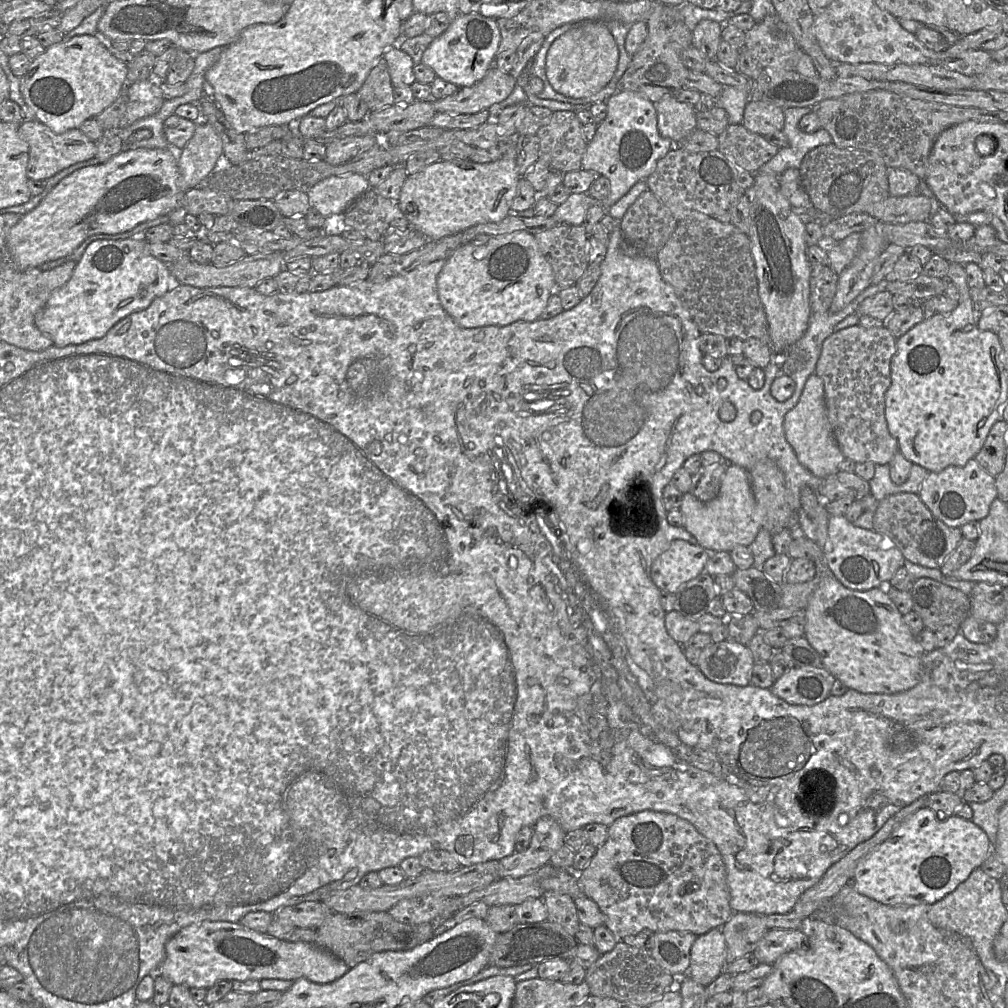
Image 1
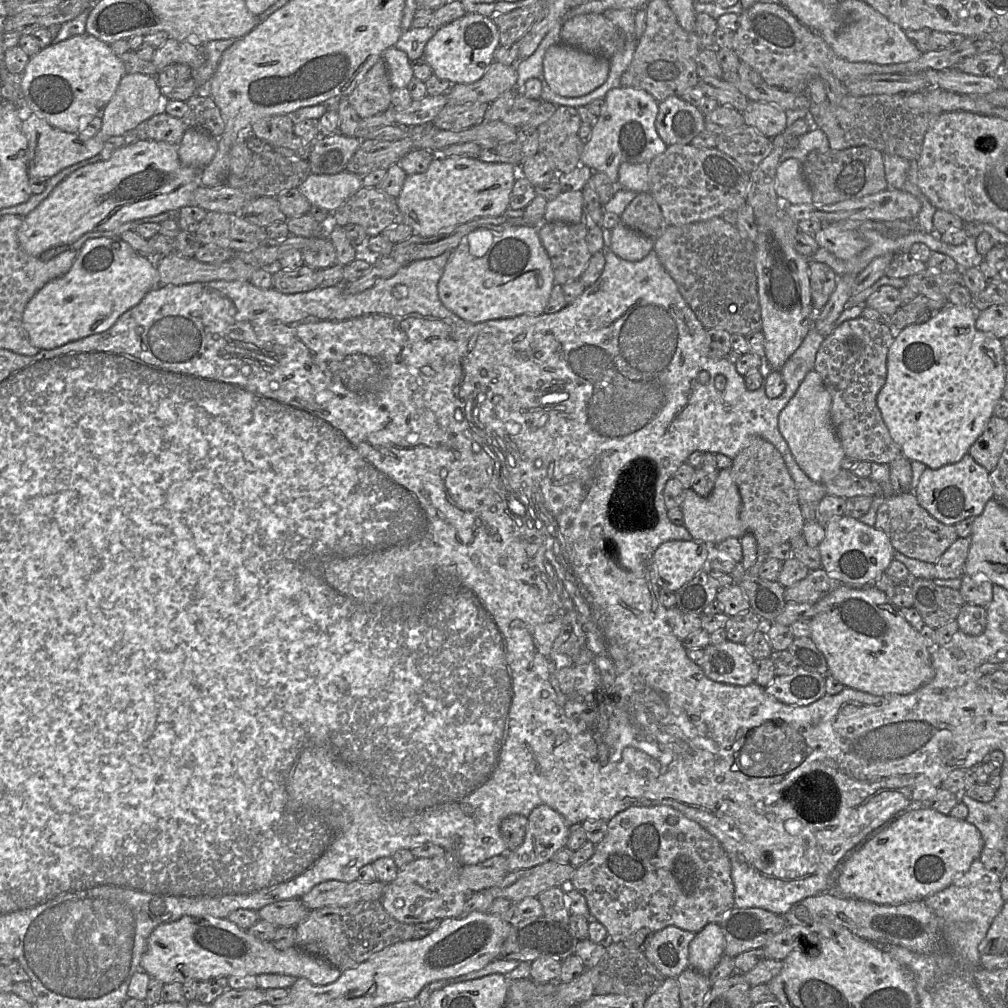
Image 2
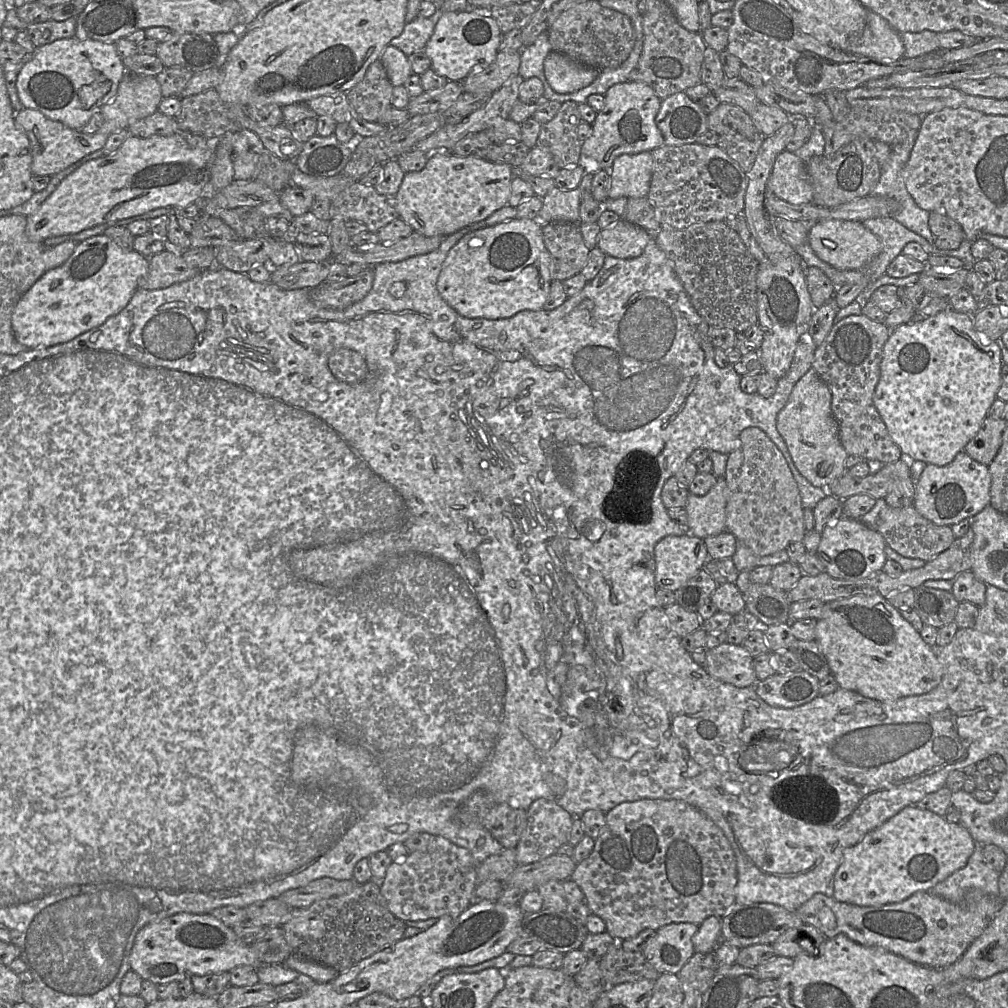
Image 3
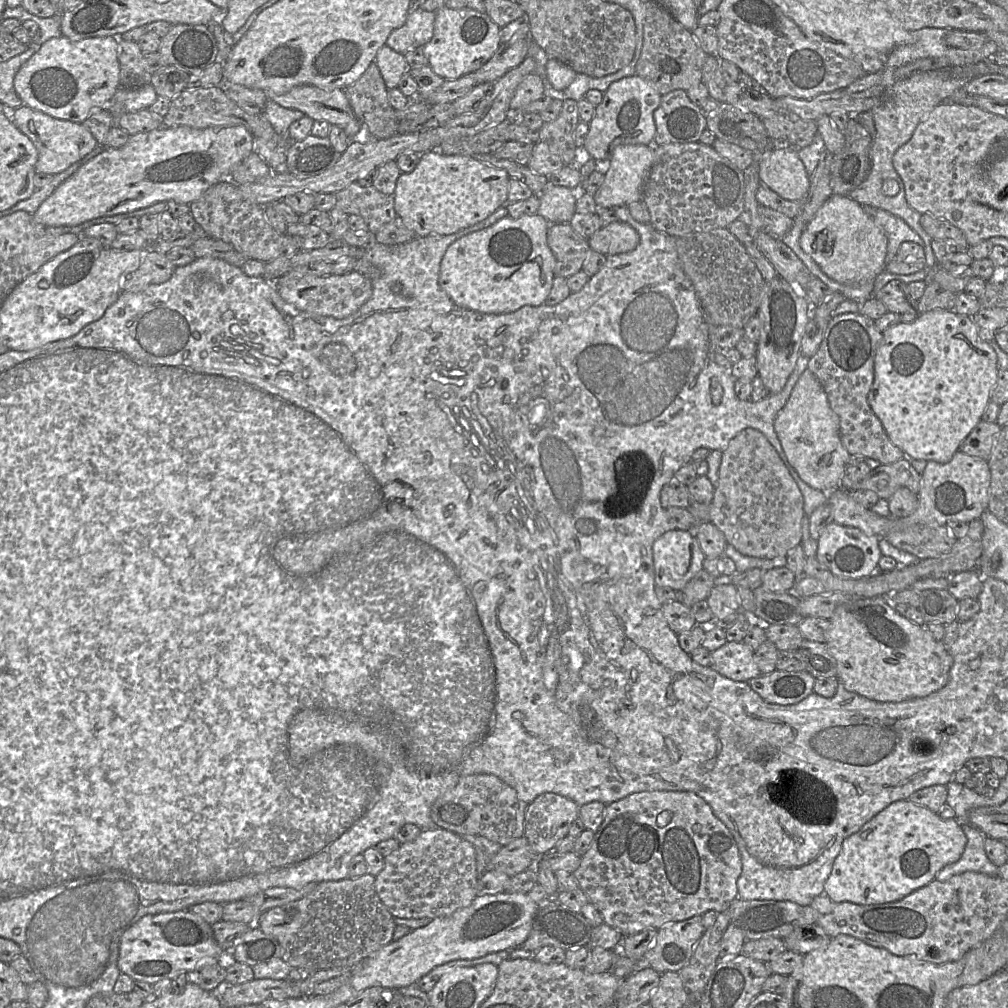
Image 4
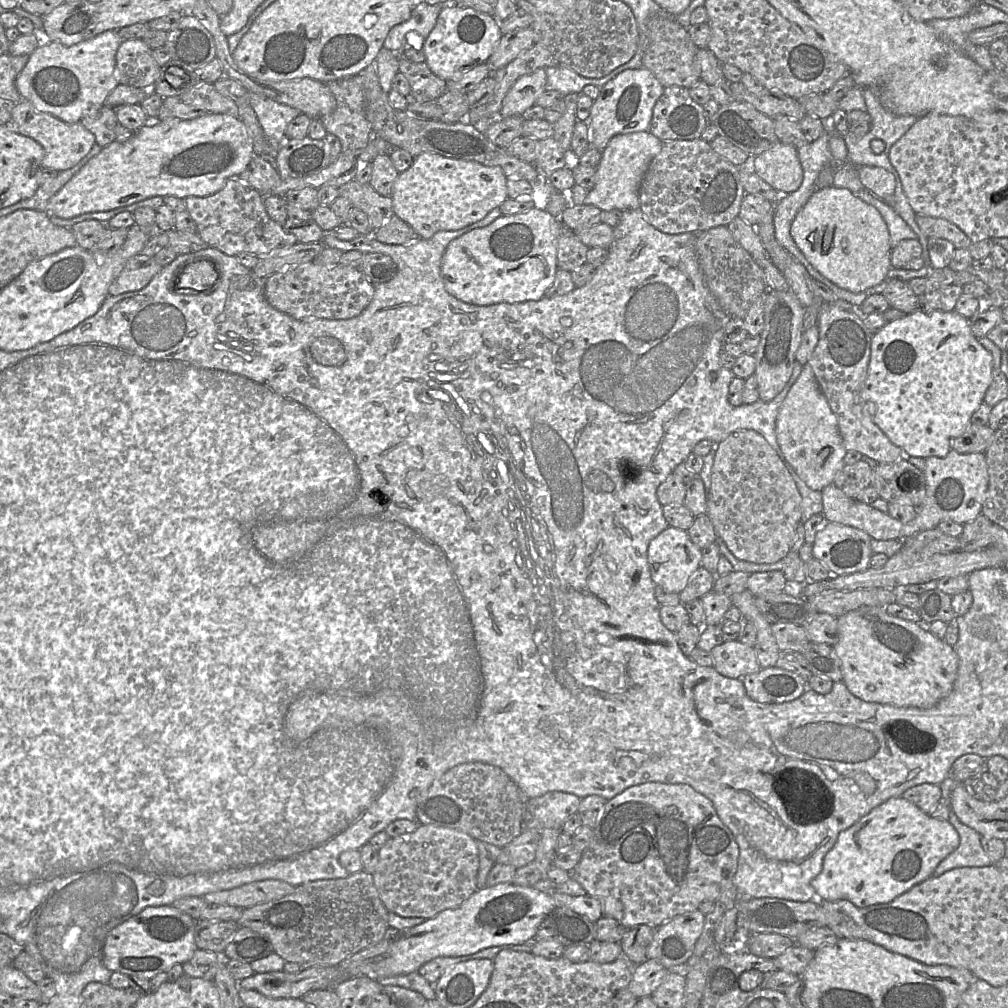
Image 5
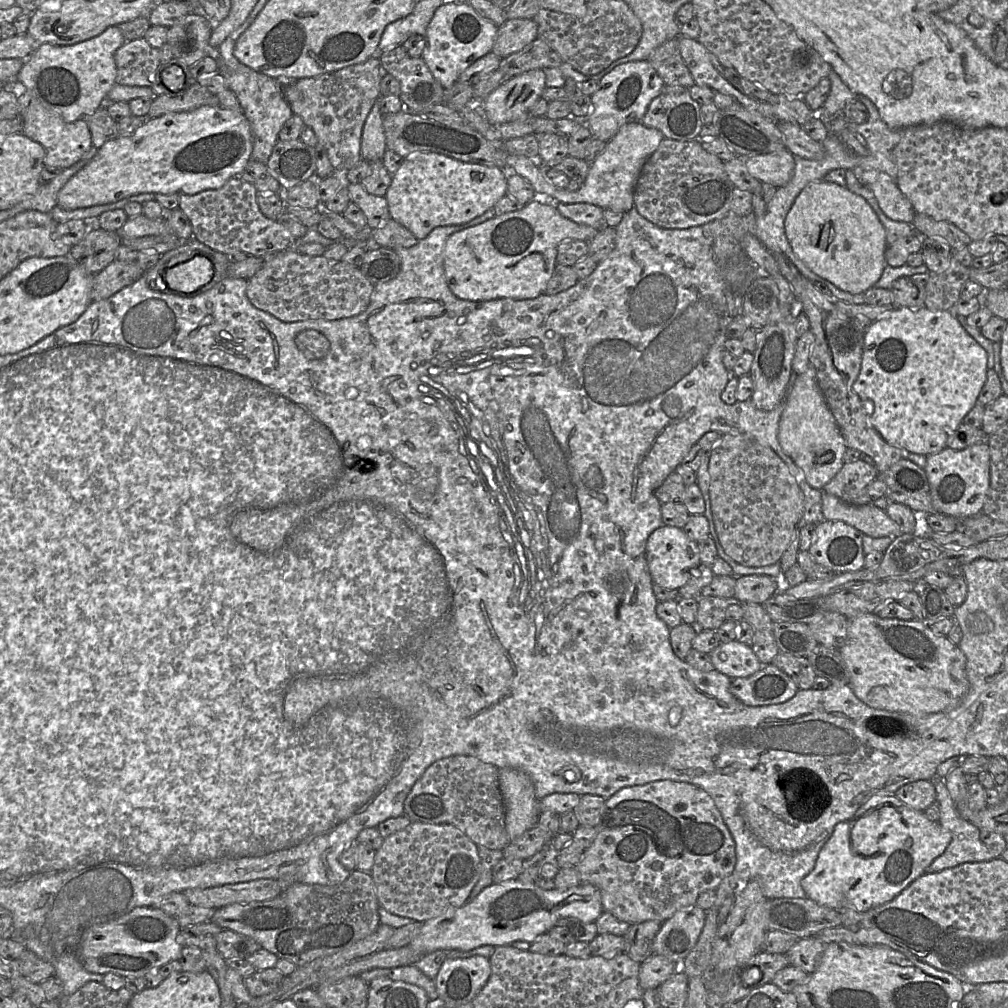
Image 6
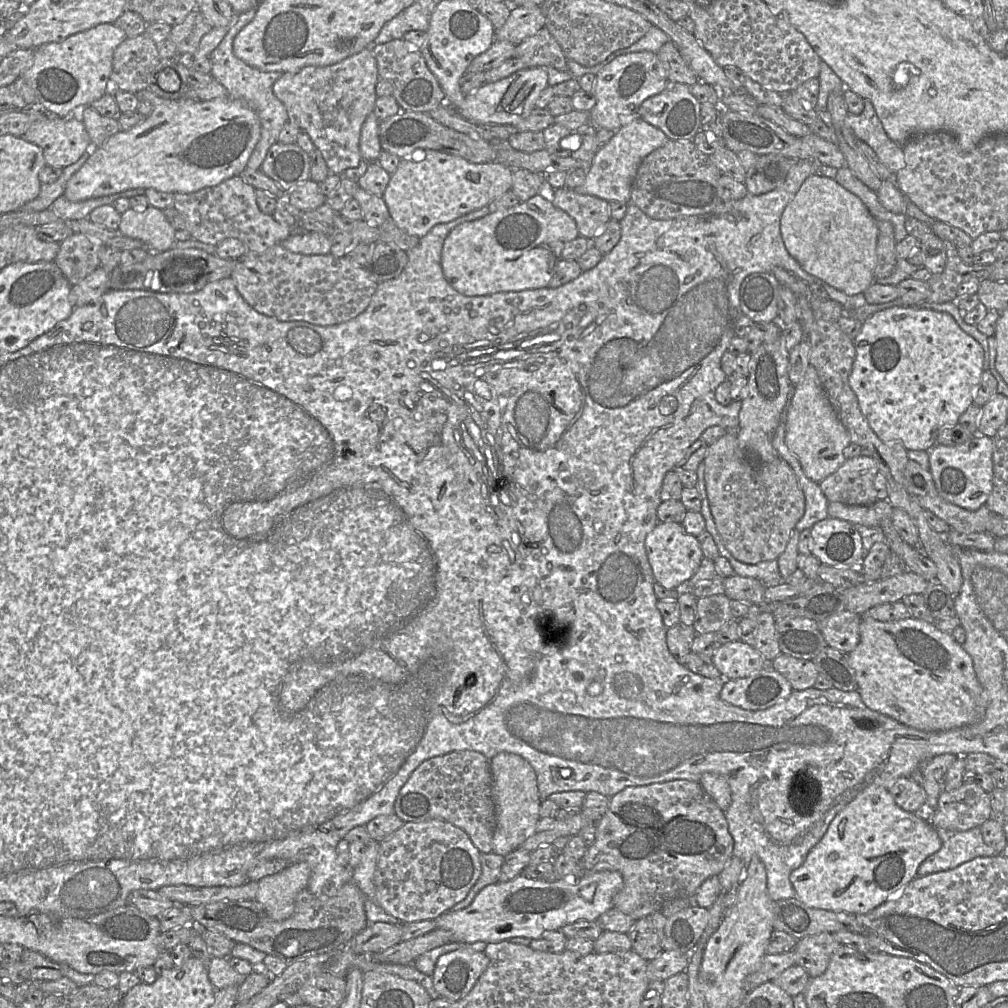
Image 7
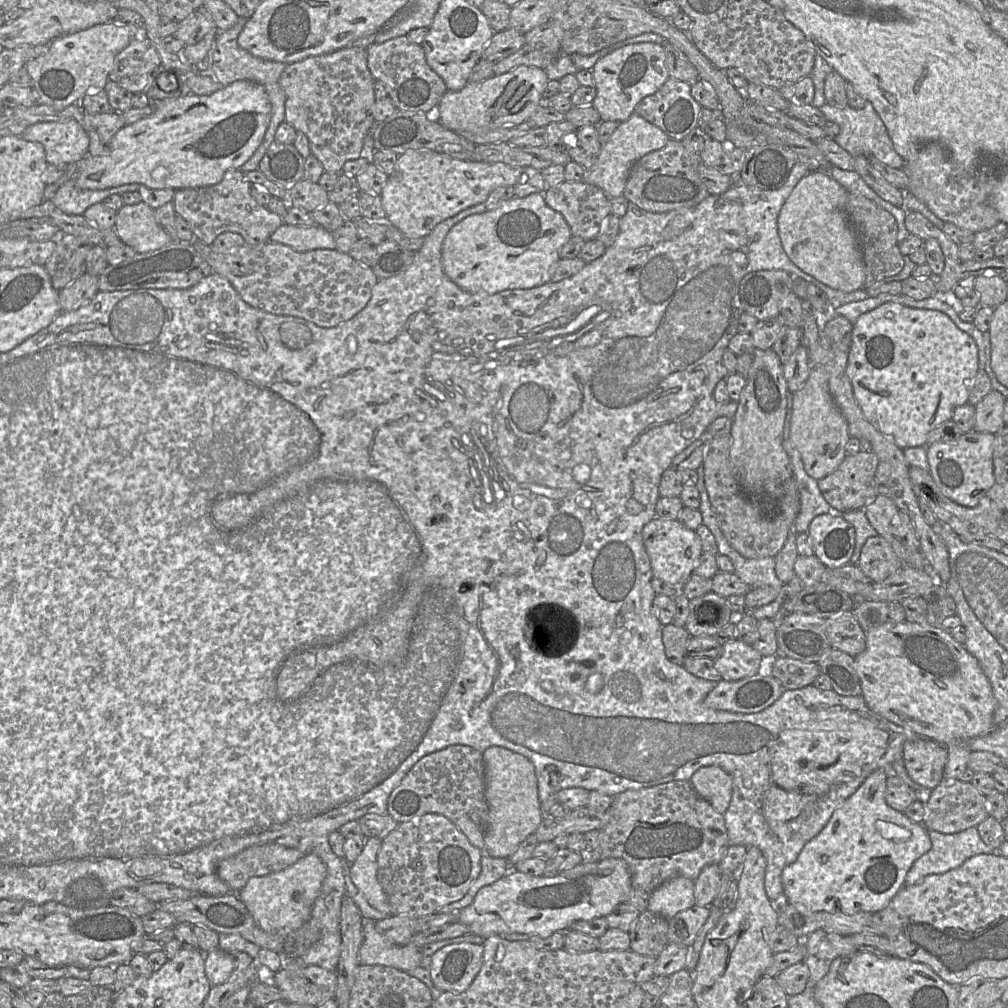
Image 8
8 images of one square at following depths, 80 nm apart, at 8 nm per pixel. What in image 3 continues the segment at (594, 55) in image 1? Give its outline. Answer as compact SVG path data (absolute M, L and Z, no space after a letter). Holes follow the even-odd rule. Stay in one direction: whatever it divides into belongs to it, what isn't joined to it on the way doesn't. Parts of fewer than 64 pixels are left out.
M551 50L544 60L544 75L550 87L559 94L574 93L590 85L599 70L584 66L563 53Z

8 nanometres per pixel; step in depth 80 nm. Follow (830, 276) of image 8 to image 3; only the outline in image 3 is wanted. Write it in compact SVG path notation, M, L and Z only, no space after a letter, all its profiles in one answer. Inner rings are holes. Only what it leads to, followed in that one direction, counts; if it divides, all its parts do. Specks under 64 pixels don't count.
M826 219L818 221L808 233L808 244L817 257L840 270L866 266L881 250L881 242L862 222Z

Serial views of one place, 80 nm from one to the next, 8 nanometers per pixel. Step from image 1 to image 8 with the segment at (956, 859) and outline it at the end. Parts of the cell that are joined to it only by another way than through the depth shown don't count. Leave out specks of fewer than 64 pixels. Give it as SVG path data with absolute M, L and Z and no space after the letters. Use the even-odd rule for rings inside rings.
M886 769L873 771L859 788L833 812L824 828L802 848L797 860L781 874L783 893L788 903L802 904L809 911L829 913L878 912L904 886L905 876L921 855L931 848L927 829L891 808L885 801Z

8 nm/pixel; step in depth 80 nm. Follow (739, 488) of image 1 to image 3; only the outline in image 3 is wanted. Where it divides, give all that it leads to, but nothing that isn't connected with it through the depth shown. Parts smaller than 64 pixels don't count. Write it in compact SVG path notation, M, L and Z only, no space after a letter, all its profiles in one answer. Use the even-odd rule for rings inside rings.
M724 477L704 496L688 495L685 510L690 534L705 539L726 531L728 489Z

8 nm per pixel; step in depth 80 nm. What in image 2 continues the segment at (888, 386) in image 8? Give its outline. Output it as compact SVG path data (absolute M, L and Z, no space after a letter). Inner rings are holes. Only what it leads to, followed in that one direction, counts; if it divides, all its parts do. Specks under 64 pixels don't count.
M948 305L934 313L928 321L896 331L888 350L886 380L877 395L877 405L901 454L931 469L959 462L980 436L992 416L994 405L1002 398L1003 343L994 335L977 330L976 317L973 305Z

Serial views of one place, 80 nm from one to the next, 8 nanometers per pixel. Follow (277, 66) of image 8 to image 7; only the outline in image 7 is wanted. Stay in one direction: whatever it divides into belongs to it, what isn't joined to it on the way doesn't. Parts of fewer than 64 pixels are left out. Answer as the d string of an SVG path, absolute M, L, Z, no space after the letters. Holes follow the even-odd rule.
M252 8L251 10L238 15L238 21L230 27L221 43L211 53L210 59L212 62L212 70L210 74L227 89L231 98L244 102L257 113L261 123L261 136L248 160L246 168L258 170L265 160L270 147L278 142L279 133L284 124L289 120L289 117L286 107L276 97L273 91L275 82L283 75L283 73L279 71L260 71L238 59L233 52L236 36L253 20L256 12L257 8Z

